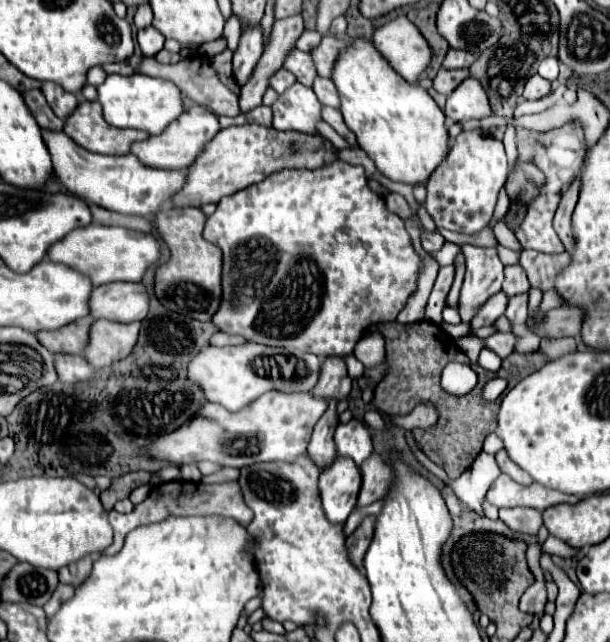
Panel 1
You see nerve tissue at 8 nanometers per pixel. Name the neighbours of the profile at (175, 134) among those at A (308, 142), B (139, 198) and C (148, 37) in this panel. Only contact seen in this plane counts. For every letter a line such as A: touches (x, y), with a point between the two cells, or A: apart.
A: touches (202, 149)
B: touches (152, 167)
C: apart

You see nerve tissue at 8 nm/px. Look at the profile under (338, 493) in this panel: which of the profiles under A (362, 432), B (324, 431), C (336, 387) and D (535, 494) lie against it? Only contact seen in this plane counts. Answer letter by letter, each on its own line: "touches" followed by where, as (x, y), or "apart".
A: touches (349, 459)
B: touches (330, 464)
C: apart
D: apart

